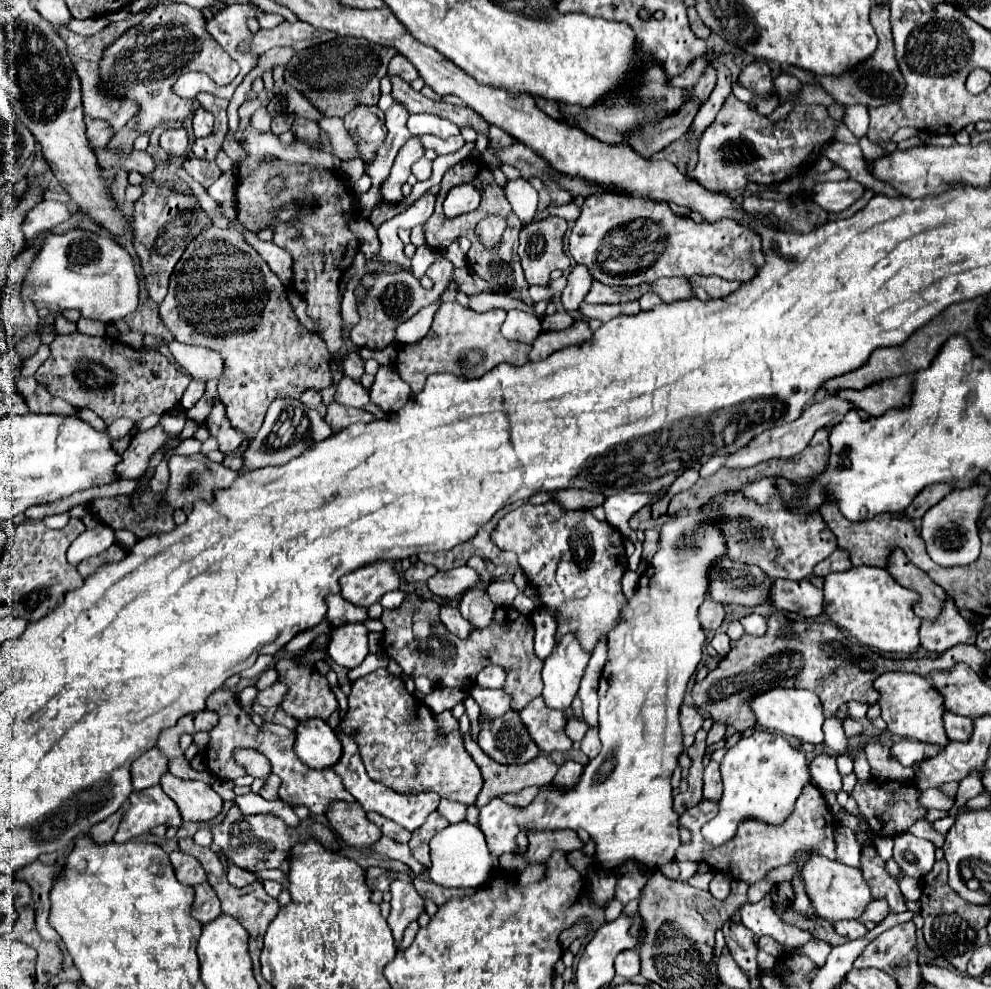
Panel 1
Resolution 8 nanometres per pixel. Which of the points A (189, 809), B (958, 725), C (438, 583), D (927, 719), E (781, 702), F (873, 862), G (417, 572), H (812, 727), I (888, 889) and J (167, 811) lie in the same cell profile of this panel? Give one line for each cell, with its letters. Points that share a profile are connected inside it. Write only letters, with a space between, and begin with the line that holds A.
A
B
C
D
E H
F I
G
J

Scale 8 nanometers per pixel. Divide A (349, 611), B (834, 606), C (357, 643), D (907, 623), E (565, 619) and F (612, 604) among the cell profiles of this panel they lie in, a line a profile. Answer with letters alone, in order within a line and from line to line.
A
B D
C
E F

